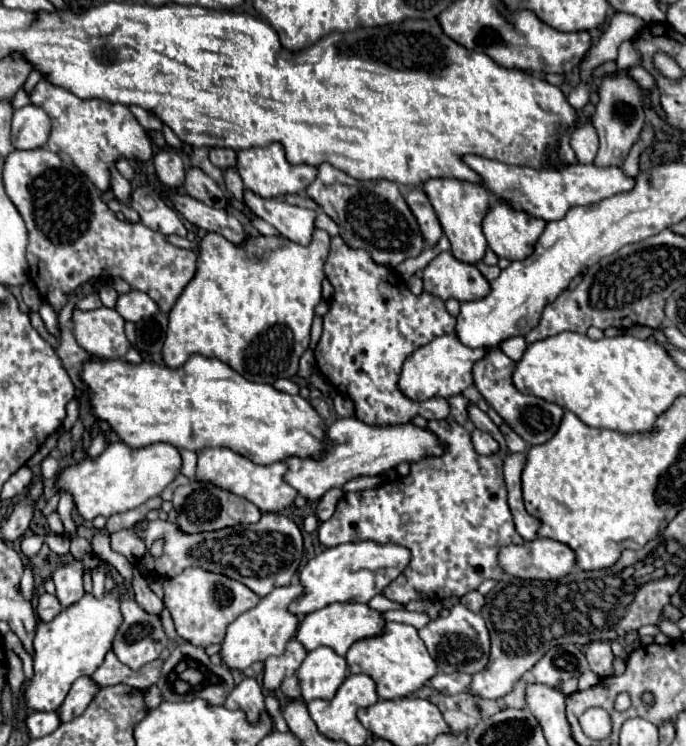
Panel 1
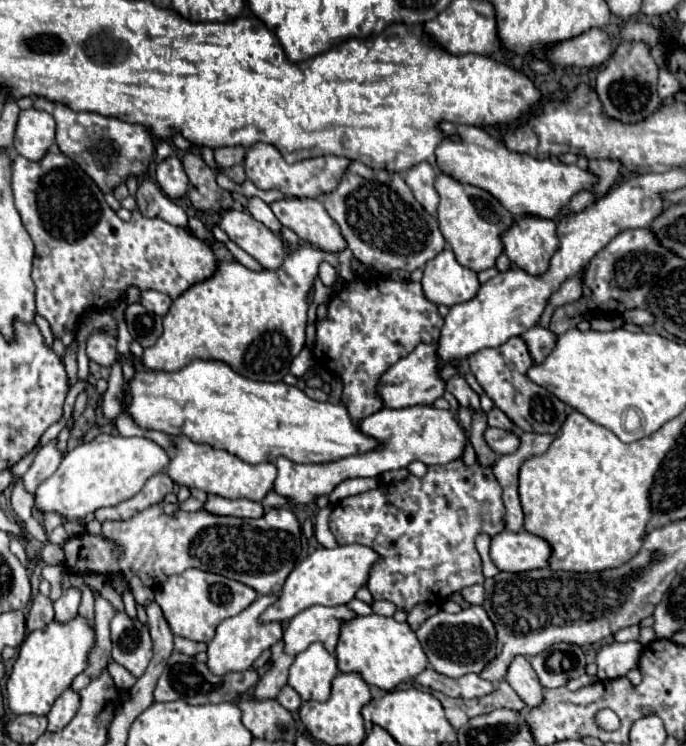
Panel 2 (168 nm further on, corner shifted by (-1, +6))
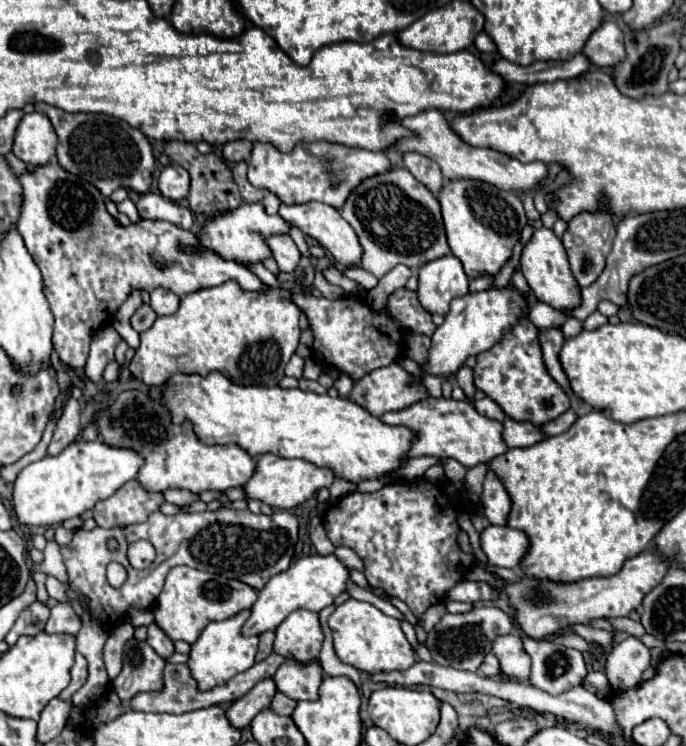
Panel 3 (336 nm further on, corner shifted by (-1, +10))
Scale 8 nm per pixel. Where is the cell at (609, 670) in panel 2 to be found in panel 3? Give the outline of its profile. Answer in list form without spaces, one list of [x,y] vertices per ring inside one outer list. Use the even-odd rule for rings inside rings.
[[[635,637],[615,643],[607,653],[605,675],[615,691],[635,689],[643,683],[643,671],[651,665],[649,649]]]

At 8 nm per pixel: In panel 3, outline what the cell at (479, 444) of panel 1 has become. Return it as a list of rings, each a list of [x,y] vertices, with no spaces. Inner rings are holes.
[[[507,417],[503,421],[503,427],[505,427],[503,439],[505,439],[505,443],[509,447],[531,447],[531,445],[547,439],[545,433],[539,433],[539,427],[531,425],[529,421],[517,423],[517,421],[513,421],[513,419]]]

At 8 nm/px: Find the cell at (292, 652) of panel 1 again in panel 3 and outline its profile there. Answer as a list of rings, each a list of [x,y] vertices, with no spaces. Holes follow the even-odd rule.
[[[263,679],[259,681],[247,695],[243,695],[241,699],[237,699],[229,709],[227,709],[227,719],[231,723],[231,727],[235,729],[245,729],[253,717],[257,713],[261,713],[263,709],[269,707],[273,695],[275,695],[275,683],[273,679]]]

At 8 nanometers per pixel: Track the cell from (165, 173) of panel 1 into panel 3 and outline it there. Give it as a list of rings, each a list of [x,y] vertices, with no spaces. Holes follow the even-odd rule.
[[[167,165],[159,173],[159,191],[169,201],[181,201],[189,193],[189,173],[179,165]]]

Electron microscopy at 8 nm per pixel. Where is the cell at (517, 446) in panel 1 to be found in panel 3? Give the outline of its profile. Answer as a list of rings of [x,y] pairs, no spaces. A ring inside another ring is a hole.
[[[483,397],[479,401],[475,401],[475,409],[485,415],[485,417],[491,417],[491,419],[497,419],[497,421],[503,421],[505,419],[505,413],[499,409],[499,405],[495,401],[491,401],[489,397]]]

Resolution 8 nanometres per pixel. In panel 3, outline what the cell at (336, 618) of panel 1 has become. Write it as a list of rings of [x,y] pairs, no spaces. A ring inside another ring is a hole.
[[[299,609],[289,613],[289,617],[277,627],[273,651],[283,657],[309,663],[319,657],[321,643],[323,631],[319,625],[319,615]]]

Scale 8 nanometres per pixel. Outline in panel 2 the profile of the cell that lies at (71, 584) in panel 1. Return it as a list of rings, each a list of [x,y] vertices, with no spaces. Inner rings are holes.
[[[79,587],[63,589],[63,595],[55,601],[55,619],[61,621],[61,623],[73,619],[77,615],[79,603],[81,603],[81,591],[79,591]]]

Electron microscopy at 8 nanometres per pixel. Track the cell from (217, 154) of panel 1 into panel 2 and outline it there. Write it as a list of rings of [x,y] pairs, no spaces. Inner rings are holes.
[[[217,147],[215,149],[215,161],[219,167],[233,167],[243,163],[245,149],[243,147]]]

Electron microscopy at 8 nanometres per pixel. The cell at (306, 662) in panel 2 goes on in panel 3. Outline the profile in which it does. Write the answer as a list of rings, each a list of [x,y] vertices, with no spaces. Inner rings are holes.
[[[287,659],[273,677],[277,691],[291,697],[293,701],[315,701],[319,697],[317,689],[321,685],[321,679],[323,669],[317,661],[303,665],[295,659]]]

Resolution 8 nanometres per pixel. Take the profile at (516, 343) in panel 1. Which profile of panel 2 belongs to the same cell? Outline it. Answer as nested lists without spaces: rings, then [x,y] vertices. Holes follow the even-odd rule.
[[[535,325],[535,327],[531,327],[527,333],[523,333],[521,335],[523,337],[523,341],[527,343],[527,349],[529,349],[529,353],[531,353],[531,359],[535,361],[535,363],[541,363],[543,359],[545,359],[545,355],[553,349],[553,345],[555,345],[555,335],[549,331],[549,329],[545,329],[545,327],[541,327],[541,325]]]

